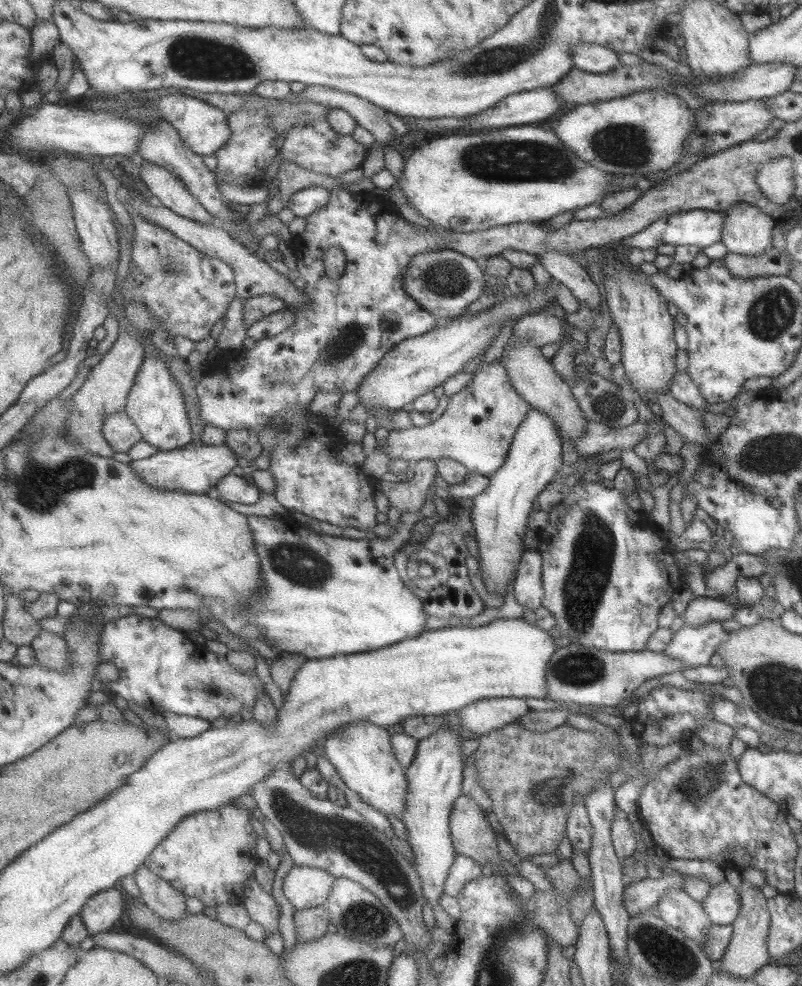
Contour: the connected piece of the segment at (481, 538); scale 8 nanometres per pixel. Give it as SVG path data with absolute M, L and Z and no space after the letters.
M532 408L514 437L514 444L511 446L510 454L507 455L506 463L491 477L487 490L473 499L471 517L473 517L475 535L477 535L479 569L485 578L483 584L489 593L493 592L498 596L503 596L515 569L517 569L517 577L519 567L523 562L523 553L525 553L525 549L522 549L523 536L527 532L529 516L535 509L534 501L538 500L538 496L555 480L557 472L562 468L562 436L556 420L551 415L547 416L546 412Z

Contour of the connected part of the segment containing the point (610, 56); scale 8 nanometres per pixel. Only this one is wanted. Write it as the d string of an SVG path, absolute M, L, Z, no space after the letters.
M575 43L574 60L575 68L591 74L613 71L619 65L614 49L593 43Z

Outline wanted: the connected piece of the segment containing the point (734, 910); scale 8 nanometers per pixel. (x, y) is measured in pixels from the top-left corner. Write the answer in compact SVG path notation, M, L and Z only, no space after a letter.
M723 880L709 887L700 906L712 925L731 925L738 916L739 897L737 890Z

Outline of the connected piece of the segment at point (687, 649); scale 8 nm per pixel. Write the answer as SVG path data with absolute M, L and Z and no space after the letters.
M707 621L701 626L683 624L673 633L662 654L681 660L687 667L707 665L715 647L727 639L727 633L729 628L721 621Z

